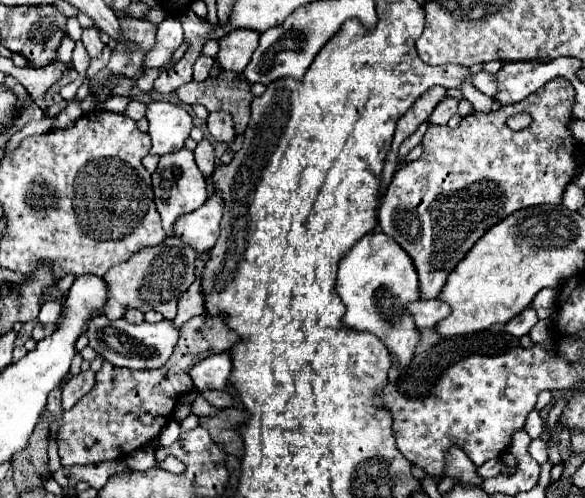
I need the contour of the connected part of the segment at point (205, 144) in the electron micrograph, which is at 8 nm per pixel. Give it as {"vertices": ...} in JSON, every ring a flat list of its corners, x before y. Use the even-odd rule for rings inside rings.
{"vertices":[[201,139,199,143,197,143,197,149,193,151,195,153,195,161,197,161,197,165,199,165,199,169,203,171,203,175,205,177,211,177,211,173,213,173,213,155,215,155,215,147,211,145,211,141,209,139]]}

